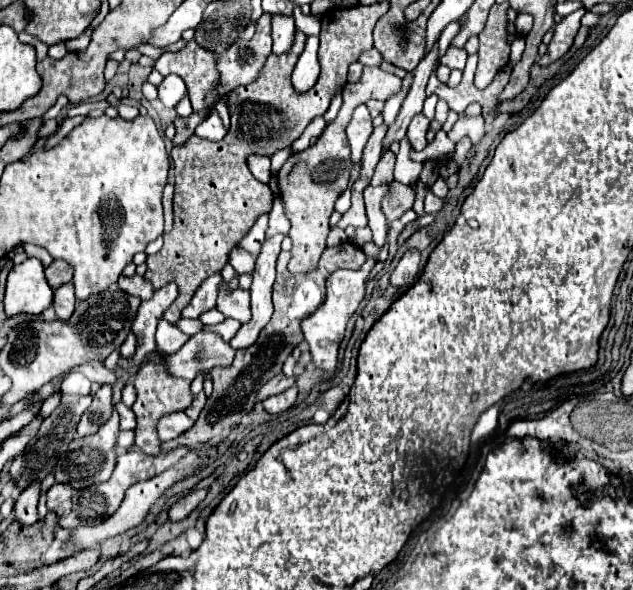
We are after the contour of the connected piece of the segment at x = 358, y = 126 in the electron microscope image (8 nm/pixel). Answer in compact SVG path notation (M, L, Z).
M359 105L353 113L353 119L351 119L349 127L347 127L347 137L349 137L349 143L351 143L353 163L361 161L361 153L363 153L363 147L365 147L371 131L373 131L373 125L371 125L369 109L365 105Z

